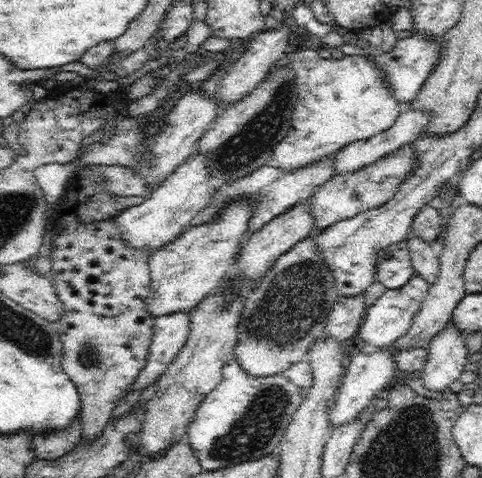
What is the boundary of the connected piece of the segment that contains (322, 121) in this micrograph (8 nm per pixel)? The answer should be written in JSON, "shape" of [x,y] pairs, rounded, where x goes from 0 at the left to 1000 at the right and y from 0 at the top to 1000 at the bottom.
{"shape":[[[620,103],[600,105],[571,136],[604,140],[618,192],[595,285],[564,322],[571,345],[587,358],[620,358],[697,324],[720,301],[799,276],[820,259],[838,226],[801,178],[776,126],[761,117],[668,121],[656,105]]]}

